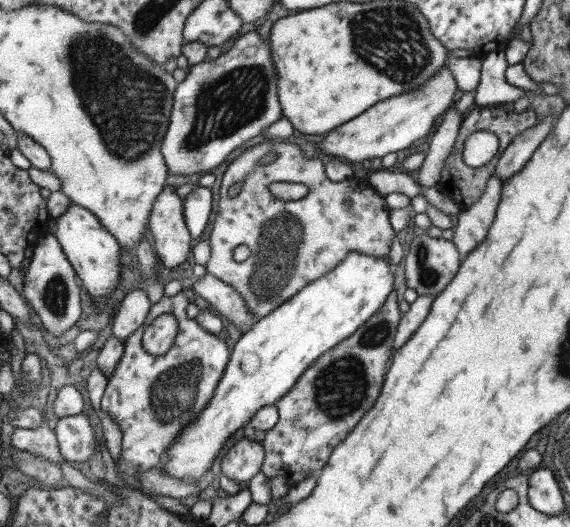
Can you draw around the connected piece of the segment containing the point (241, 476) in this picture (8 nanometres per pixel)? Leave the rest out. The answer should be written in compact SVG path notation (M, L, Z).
M243 437L233 444L220 461L221 473L228 479L247 485L258 473L263 461L263 446Z

